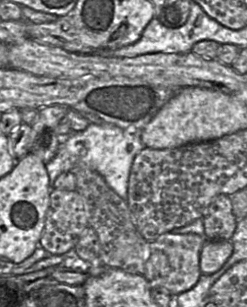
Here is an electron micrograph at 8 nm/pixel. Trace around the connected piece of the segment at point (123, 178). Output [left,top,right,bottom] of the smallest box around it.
[45,123,145,199]

